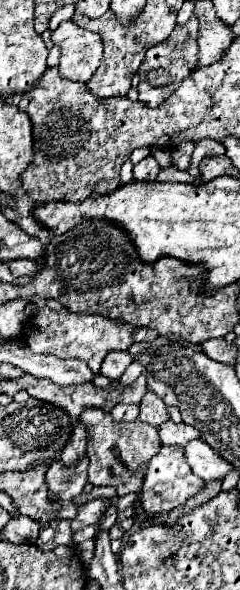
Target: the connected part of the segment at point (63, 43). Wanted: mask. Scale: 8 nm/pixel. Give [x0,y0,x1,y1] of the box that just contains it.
[52,20,102,82]

